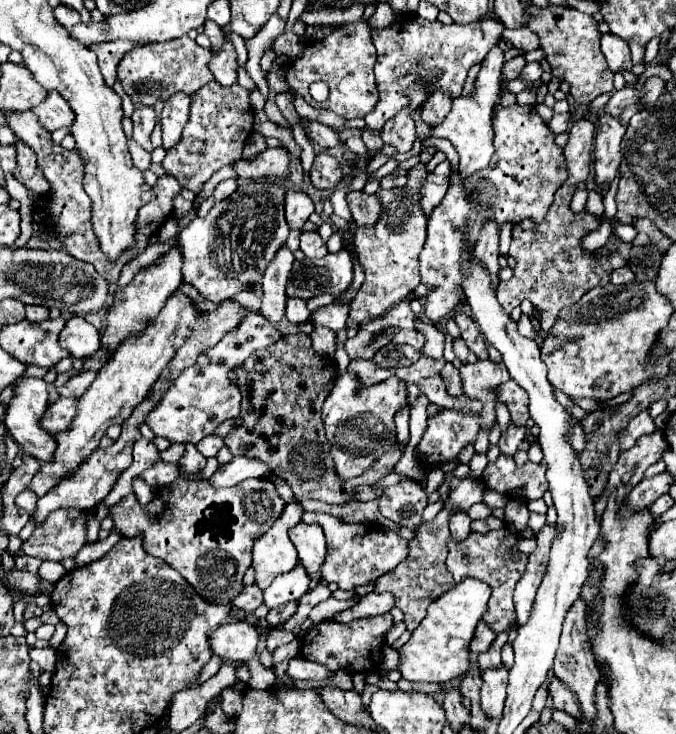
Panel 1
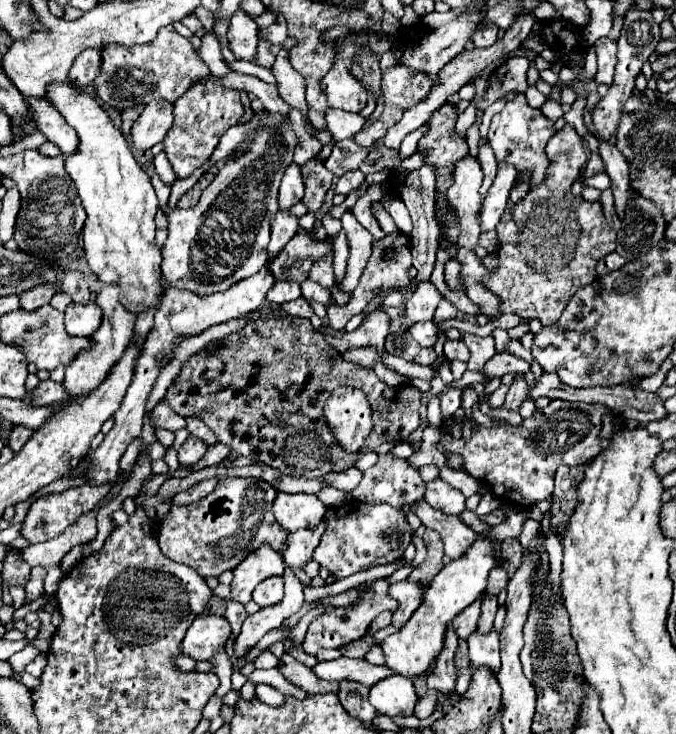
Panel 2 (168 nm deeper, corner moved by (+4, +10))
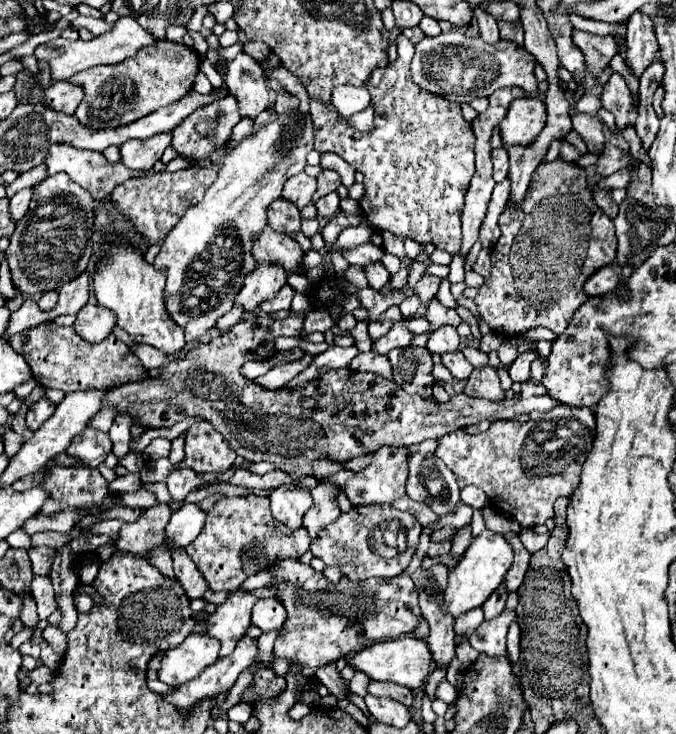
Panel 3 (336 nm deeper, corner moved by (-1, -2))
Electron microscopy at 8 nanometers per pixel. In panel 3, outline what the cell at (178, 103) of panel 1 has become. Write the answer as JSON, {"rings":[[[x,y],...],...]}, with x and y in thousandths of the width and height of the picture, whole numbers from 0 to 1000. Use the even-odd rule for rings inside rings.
{"rings":[[[253,183],[223,185],[214,191],[188,191],[179,196],[179,221],[194,232],[220,232],[238,218],[241,204],[253,196]]]}

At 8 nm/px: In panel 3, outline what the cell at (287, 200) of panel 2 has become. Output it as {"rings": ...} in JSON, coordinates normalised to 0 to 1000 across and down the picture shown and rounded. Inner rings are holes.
{"rings":[[[442,234],[439,240],[430,240],[422,248],[419,267],[425,272],[430,272],[439,283],[448,283],[460,275],[460,267],[463,267],[466,256],[469,256],[469,245],[463,240],[454,240],[451,234]]]}

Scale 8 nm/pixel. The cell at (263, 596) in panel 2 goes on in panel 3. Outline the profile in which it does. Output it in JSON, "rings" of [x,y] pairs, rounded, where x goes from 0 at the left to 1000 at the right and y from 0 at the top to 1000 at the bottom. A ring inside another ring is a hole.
{"rings":[[[389,815],[374,826],[371,850],[380,853],[386,861],[413,858],[422,847],[422,828],[410,815]]]}

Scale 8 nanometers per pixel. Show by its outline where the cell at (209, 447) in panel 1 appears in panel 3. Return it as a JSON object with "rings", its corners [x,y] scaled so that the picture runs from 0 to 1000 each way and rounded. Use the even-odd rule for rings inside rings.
{"rings":[[[281,638],[268,640],[268,643],[253,643],[244,657],[250,665],[250,673],[253,673],[253,681],[247,684],[247,689],[253,692],[253,698],[262,698],[271,689],[277,673],[283,668],[288,668],[297,657],[320,654],[325,647],[325,644],[291,646]]]}

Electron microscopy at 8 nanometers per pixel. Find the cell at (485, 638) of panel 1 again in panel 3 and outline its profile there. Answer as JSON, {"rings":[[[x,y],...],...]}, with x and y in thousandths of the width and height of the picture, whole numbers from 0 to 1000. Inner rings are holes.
{"rings":[[[700,828],[700,834],[688,834],[688,837],[682,837],[682,839],[673,842],[673,861],[697,866],[706,858],[706,853],[712,850],[714,842],[717,839],[714,839],[712,828]]]}

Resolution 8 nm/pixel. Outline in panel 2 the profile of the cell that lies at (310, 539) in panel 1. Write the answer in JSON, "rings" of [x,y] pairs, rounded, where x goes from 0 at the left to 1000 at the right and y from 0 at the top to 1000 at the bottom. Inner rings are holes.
{"rings":[[[411,670],[405,681],[405,703],[411,714],[426,722],[438,725],[444,719],[464,719],[476,711],[482,689],[462,673],[423,673]]]}

